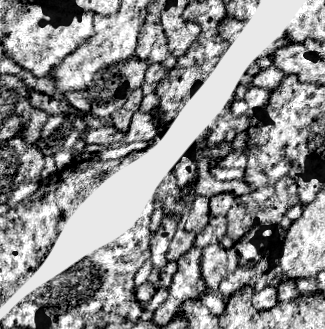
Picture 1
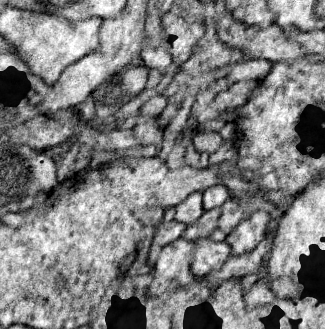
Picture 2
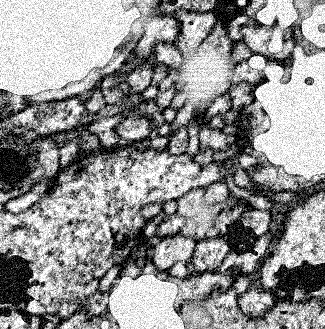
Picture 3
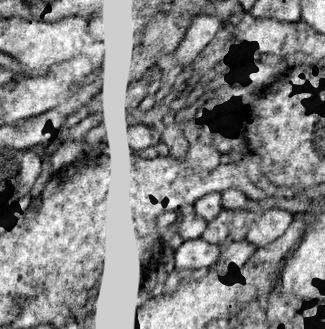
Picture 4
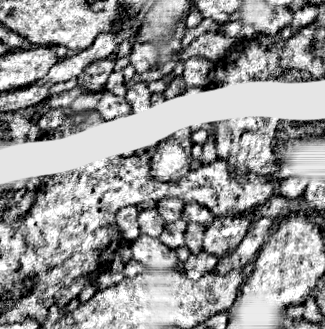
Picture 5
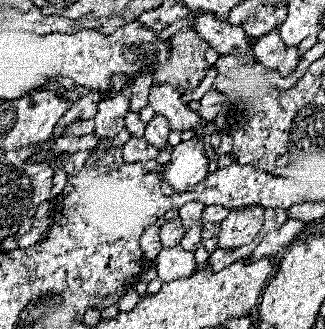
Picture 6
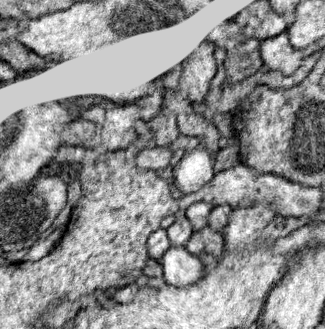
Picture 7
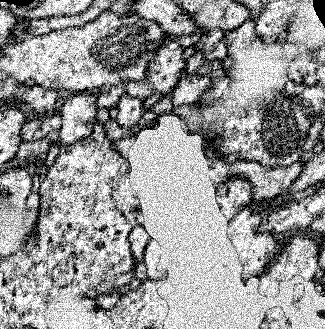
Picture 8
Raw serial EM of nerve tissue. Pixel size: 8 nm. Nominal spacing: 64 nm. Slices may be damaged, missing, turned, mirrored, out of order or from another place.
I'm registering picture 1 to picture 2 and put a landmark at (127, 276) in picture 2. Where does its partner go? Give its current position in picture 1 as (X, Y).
(141, 289)

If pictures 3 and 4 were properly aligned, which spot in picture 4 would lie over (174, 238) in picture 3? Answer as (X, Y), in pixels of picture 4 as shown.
(196, 244)

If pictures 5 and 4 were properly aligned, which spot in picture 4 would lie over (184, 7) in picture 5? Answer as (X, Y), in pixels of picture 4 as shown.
(220, 35)

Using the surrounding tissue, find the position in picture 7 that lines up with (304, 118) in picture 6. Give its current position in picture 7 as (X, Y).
(308, 114)

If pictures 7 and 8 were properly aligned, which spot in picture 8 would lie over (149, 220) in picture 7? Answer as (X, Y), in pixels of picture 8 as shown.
(124, 214)

